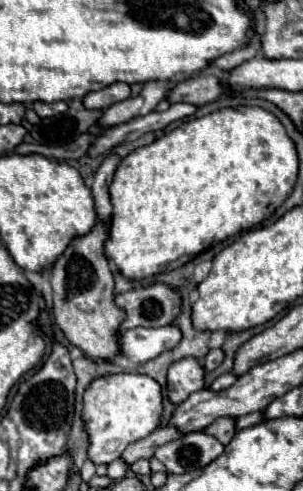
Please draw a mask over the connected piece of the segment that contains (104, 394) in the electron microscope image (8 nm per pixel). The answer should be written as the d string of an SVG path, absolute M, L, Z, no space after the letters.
M109 373L93 379L83 393L83 431L89 437L87 457L95 465L109 465L119 459L123 449L147 437L159 427L159 417L163 411L161 387L147 375L137 373Z

